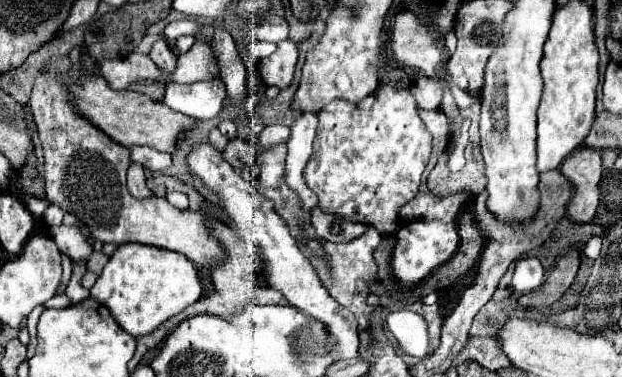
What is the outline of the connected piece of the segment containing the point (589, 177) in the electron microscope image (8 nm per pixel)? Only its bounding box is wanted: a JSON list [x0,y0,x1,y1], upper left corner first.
[561,148,601,224]

